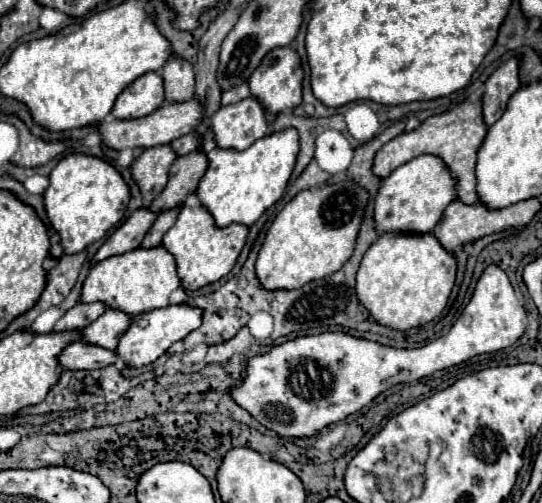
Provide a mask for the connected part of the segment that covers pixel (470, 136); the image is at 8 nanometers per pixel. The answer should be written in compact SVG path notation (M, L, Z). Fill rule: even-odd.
M481 101L461 103L447 113L433 115L433 117L425 119L419 125L419 129L409 131L409 133L401 133L395 139L391 139L389 143L385 143L377 151L371 171L375 177L385 179L391 171L395 171L397 167L405 165L407 161L411 161L419 155L435 155L445 161L451 177L457 181L455 183L457 185L457 201L461 201L465 205L475 205L479 201L477 191L475 191L475 161L477 161L477 149L481 147L485 133L487 133L487 125L483 121Z

